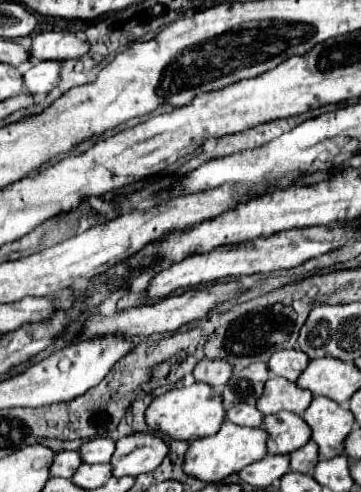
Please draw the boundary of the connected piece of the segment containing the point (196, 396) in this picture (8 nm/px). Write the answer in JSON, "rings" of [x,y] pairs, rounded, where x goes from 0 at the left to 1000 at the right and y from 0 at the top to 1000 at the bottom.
{"rings":[[[535,778],[535,783],[501,787],[501,791],[485,787],[418,815],[418,823],[402,835],[402,852],[407,852],[413,872],[424,872],[424,876],[463,880],[479,892],[540,896],[551,888],[601,880],[607,868],[618,864],[618,856],[623,856],[618,807],[573,778]]]}

